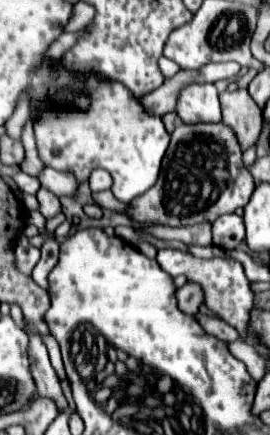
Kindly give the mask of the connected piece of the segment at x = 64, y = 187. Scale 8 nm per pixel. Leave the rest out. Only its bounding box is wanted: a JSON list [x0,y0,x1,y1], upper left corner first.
[38,168,78,196]

